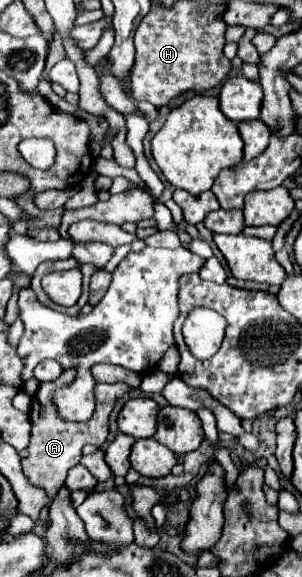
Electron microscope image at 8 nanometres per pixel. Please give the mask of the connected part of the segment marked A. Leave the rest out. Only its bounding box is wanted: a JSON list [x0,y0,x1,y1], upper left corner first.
[22,369,130,499]

